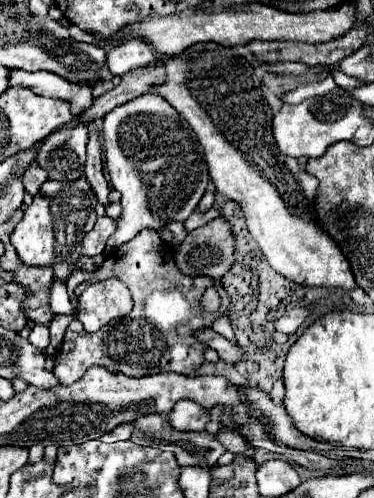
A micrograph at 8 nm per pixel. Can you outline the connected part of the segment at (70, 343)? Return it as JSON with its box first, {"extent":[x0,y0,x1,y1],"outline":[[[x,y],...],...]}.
{"extent":[54,229,232,387],"outline":[[[142,229],[134,239],[114,249],[88,283],[112,277],[120,279],[130,289],[134,309],[130,315],[122,317],[122,321],[110,323],[96,333],[86,333],[78,319],[68,325],[62,347],[56,353],[54,367],[54,375],[64,387],[76,383],[92,365],[100,365],[112,373],[124,373],[128,377],[144,377],[166,371],[192,375],[206,363],[204,349],[208,349],[208,345],[198,341],[196,333],[210,329],[214,319],[228,315],[232,305],[230,297],[224,295],[218,313],[204,313],[198,309],[202,291],[216,283],[212,277],[184,275],[174,263],[172,245],[164,243],[160,233],[154,229]]]}

